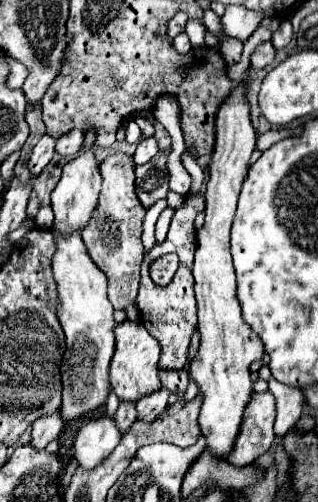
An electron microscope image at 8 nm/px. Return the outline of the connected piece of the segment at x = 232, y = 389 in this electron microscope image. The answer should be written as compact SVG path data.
M267 41L261 43L253 55L251 55L251 67L247 71L247 77L241 81L241 85L233 87L231 93L225 97L221 107L215 113L215 147L209 163L209 181L207 181L207 207L205 207L205 223L201 229L197 229L197 247L195 247L195 265L193 265L193 277L195 277L195 301L197 301L197 317L199 317L199 351L193 355L189 363L189 379L197 383L199 395L203 397L201 411L199 411L199 429L201 435L207 439L207 449L213 453L213 457L225 461L229 457L229 451L235 445L235 439L241 429L243 411L253 395L253 381L249 365L255 359L263 357L261 341L257 341L257 335L251 333L249 325L245 325L241 317L241 305L237 301L237 285L235 285L235 269L231 263L229 253L229 231L233 223L233 215L237 209L237 197L245 179L249 157L255 149L257 133L251 125L249 115L249 79L265 69L273 59L277 51Z

